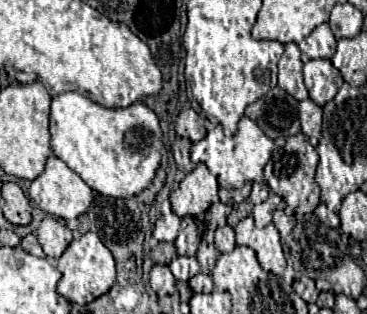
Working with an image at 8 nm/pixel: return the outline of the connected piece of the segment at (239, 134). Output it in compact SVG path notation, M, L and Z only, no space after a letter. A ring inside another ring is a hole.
M242 117L238 123L238 131L236 131L234 139L226 137L222 133L222 127L218 125L202 141L192 145L190 155L192 155L192 163L204 163L218 177L220 187L238 189L248 181L262 181L264 165L270 161L274 149L276 149L274 141L270 137L266 137L258 129L258 125L254 125L254 121L250 121L248 117Z

